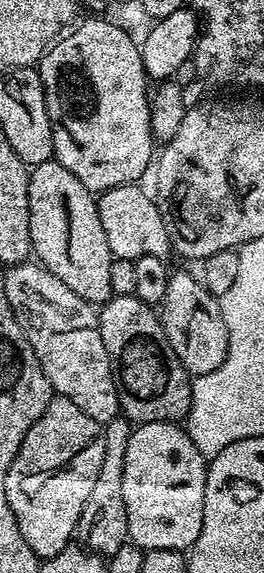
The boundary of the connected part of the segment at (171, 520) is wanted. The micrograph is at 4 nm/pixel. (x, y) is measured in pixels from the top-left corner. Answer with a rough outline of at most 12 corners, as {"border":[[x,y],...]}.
{"border":[[146,421],[122,499],[139,549],[191,550],[208,461],[187,428]]}

